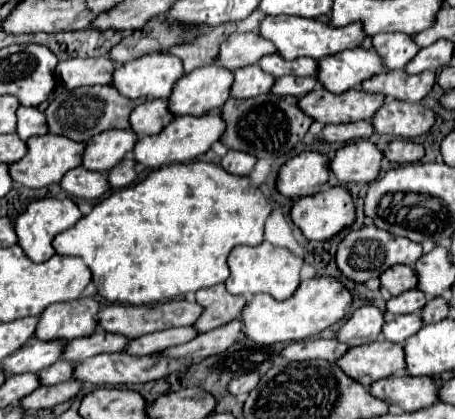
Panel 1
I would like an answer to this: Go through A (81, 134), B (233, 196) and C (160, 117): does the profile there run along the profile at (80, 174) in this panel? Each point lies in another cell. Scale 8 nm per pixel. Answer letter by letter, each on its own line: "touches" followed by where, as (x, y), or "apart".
A: apart
B: touches (102, 197)
C: apart

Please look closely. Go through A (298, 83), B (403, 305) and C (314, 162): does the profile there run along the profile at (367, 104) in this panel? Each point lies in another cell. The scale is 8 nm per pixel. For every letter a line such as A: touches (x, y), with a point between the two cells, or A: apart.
A: touches (309, 90)
B: apart
C: apart

